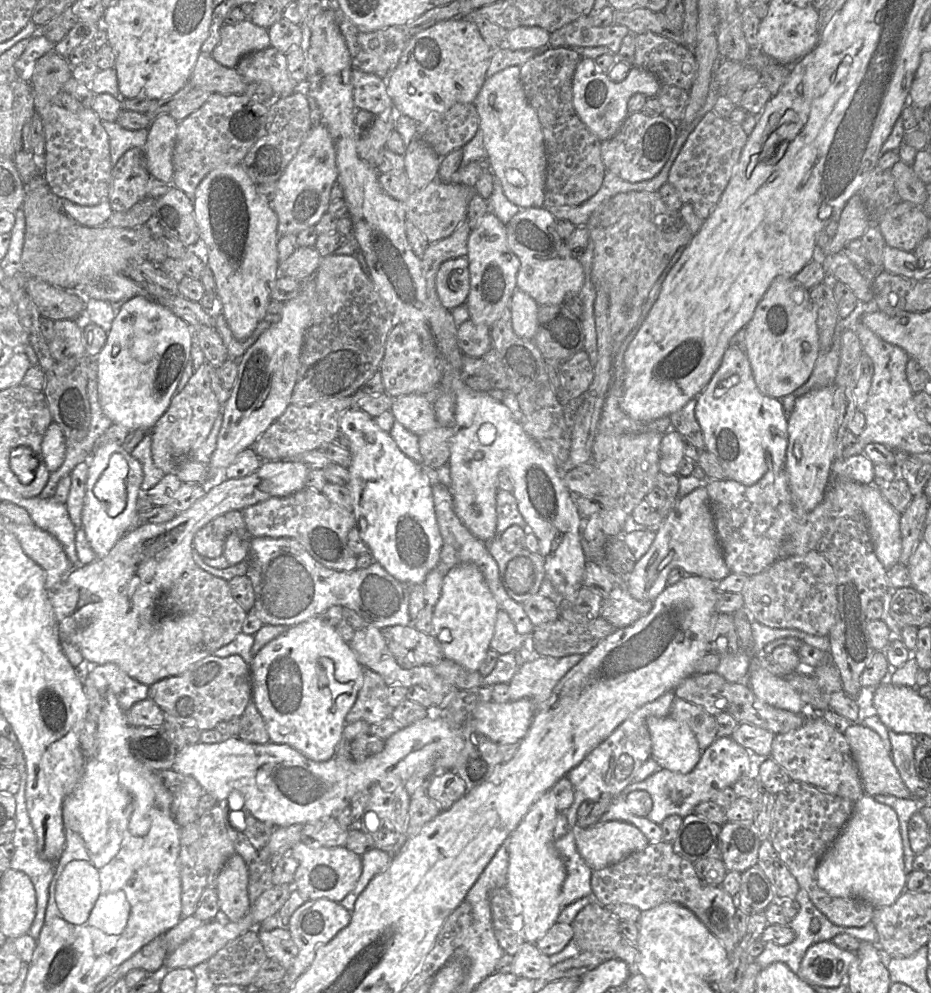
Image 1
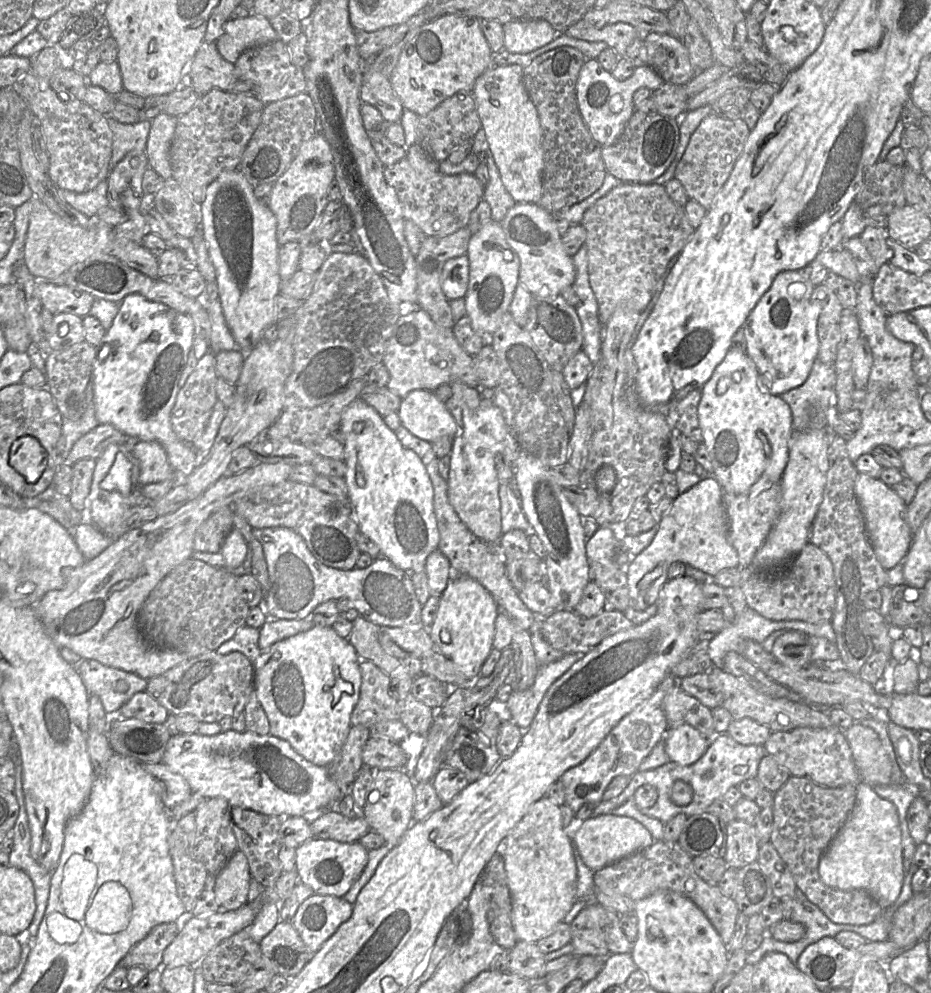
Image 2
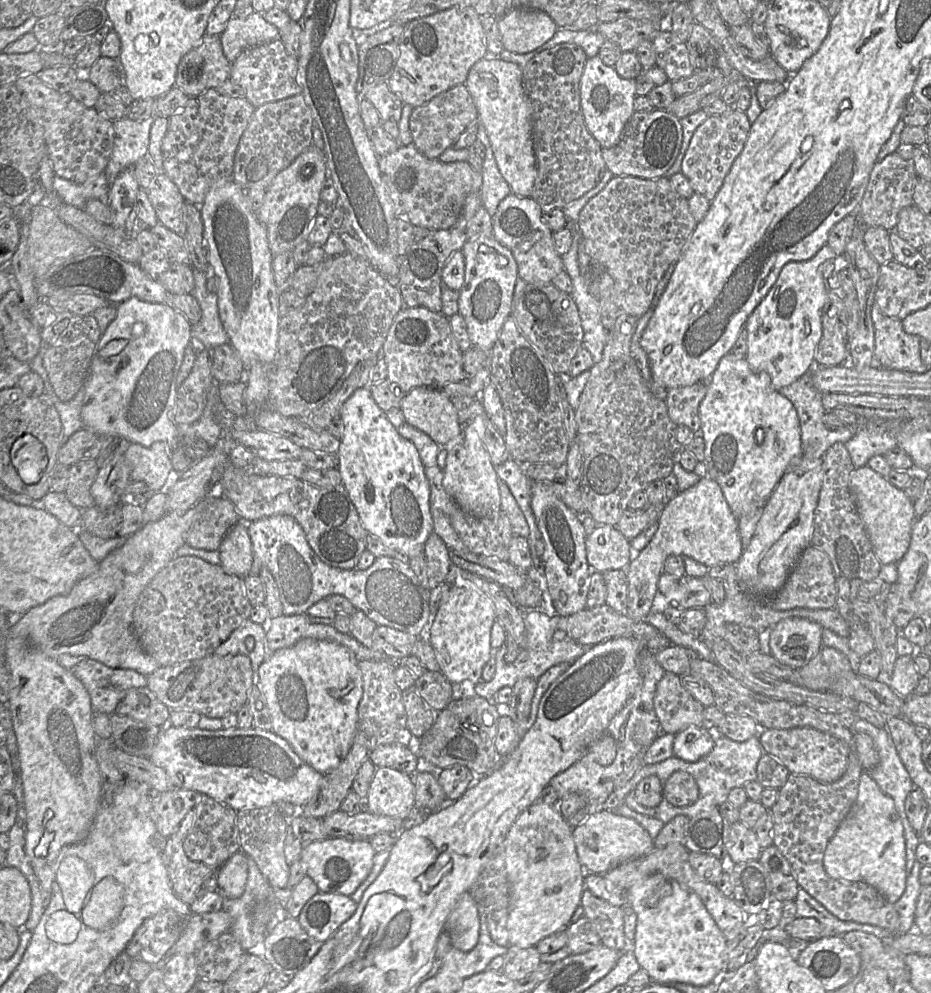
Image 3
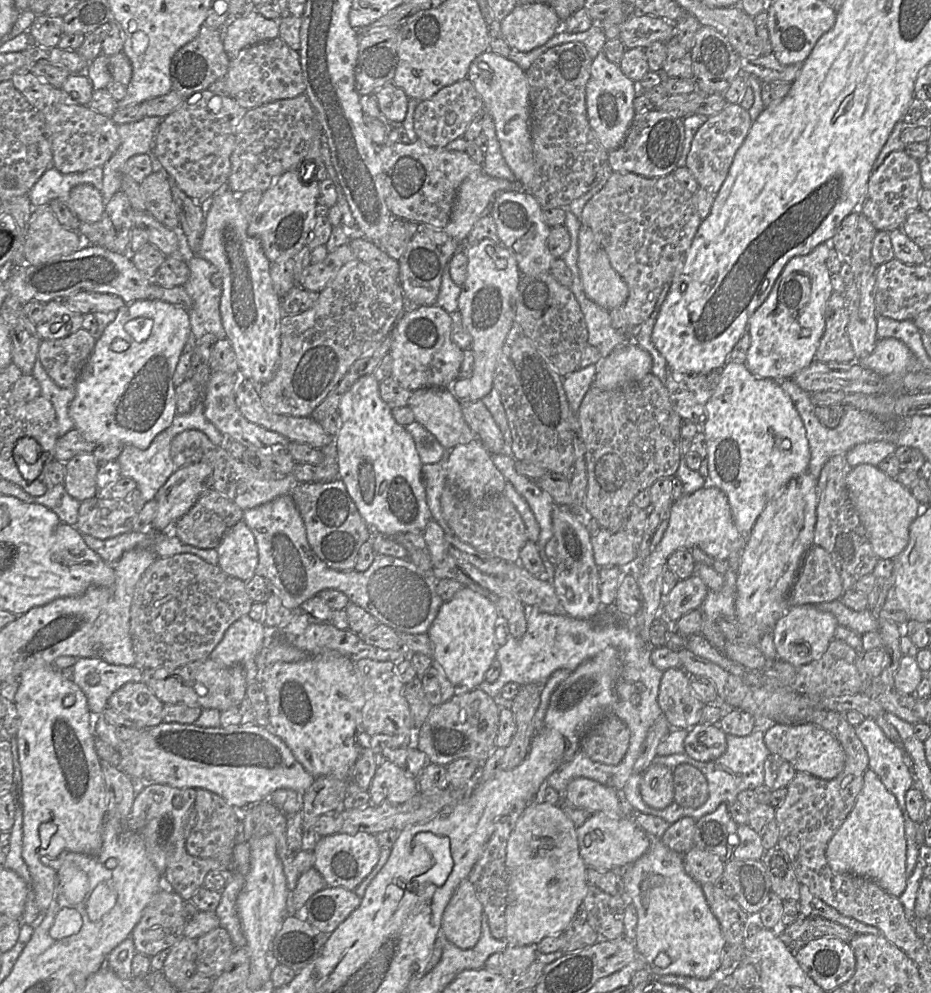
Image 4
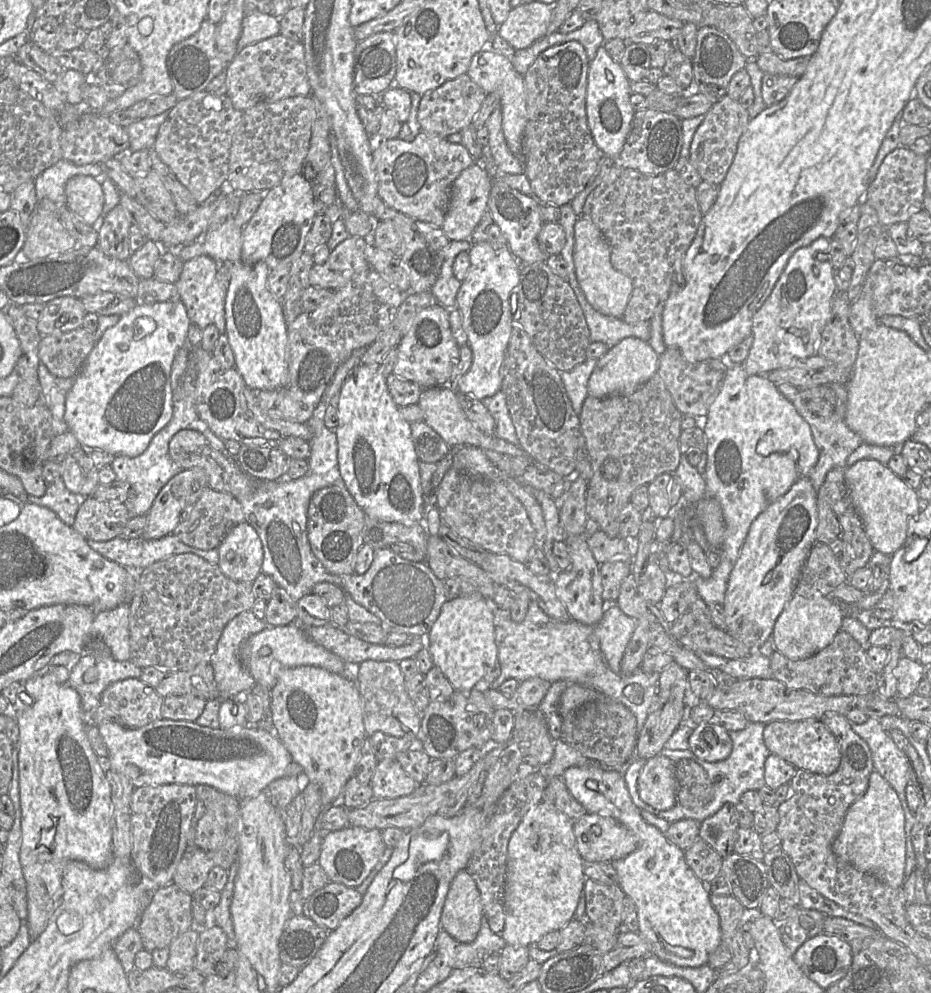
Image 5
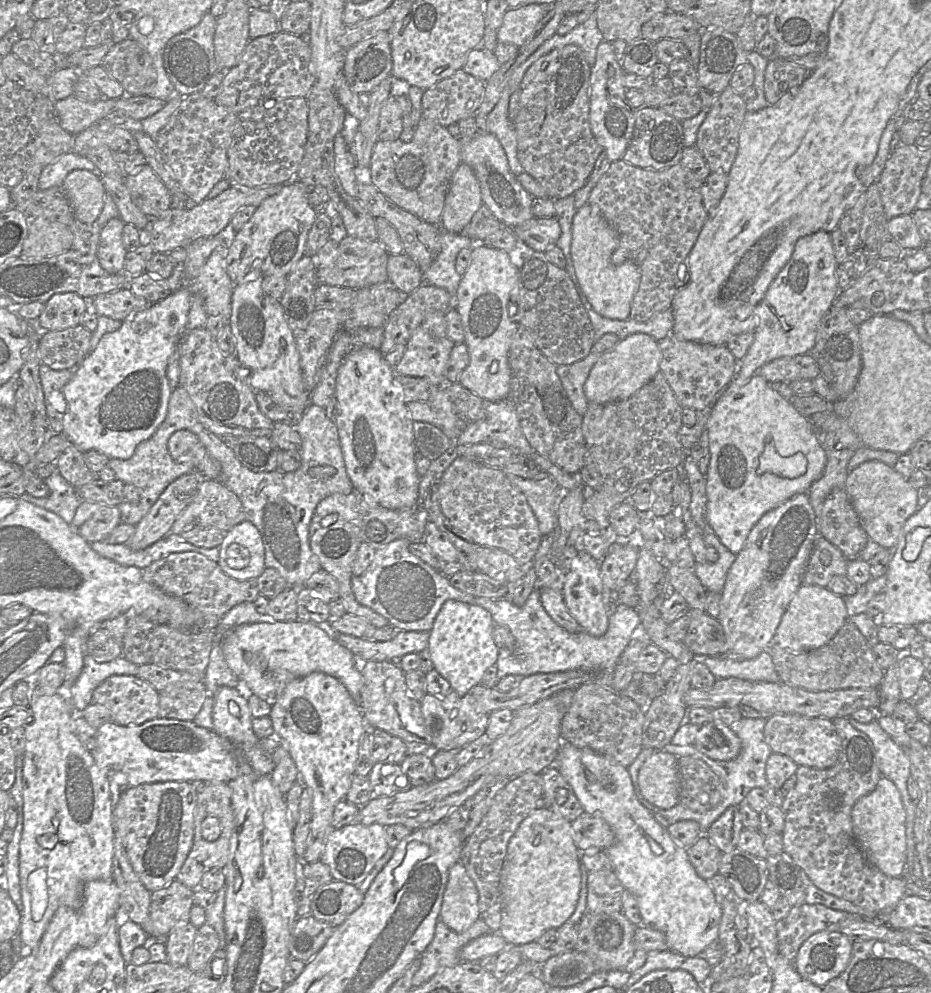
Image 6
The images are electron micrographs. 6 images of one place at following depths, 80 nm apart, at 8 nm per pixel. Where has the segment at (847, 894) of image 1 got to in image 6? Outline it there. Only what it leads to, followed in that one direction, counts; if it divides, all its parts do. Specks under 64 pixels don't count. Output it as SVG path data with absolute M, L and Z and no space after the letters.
M881 777L875 789L860 798L851 811L855 841L868 862L889 877L901 877L907 859L906 811L895 784Z

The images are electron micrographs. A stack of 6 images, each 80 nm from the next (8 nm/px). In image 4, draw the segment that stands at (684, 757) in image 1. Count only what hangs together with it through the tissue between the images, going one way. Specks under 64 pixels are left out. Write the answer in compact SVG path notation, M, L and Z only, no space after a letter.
M697 724L684 740L685 753L701 762L719 758L727 748L726 733L717 725Z

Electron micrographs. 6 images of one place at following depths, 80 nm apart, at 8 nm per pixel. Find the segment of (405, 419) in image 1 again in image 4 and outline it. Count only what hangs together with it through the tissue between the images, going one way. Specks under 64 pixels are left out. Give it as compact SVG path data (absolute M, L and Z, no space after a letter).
M421 388L414 391L408 407L413 411L415 421L432 433L445 449L465 445L477 438L466 423L460 401L446 388Z

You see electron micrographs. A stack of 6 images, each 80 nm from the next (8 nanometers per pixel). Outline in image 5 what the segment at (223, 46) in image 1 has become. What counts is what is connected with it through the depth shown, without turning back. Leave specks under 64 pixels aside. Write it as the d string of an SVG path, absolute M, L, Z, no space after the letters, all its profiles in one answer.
M256 10L246 15L243 19L238 48L240 50L248 45L278 34L280 34L279 18Z

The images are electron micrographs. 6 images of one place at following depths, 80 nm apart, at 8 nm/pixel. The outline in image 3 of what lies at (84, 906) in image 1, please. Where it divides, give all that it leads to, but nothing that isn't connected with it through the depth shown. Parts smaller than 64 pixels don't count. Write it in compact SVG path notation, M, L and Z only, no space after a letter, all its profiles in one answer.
M77 856L66 857L56 872L67 911L83 921L82 910L96 885L91 867Z

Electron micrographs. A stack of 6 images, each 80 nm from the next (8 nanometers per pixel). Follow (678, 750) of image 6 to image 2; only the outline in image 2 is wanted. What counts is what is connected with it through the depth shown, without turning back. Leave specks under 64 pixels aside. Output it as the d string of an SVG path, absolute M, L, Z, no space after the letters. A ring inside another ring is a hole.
M727 733L716 734L710 740L704 754L693 764L682 766L668 761L655 769L637 771L627 787L618 796L608 801L600 801L595 805L591 816L596 817L611 813L613 809L630 800L636 789L644 784L653 786L657 790L658 797L652 807L639 809L642 814L656 818L663 824L677 814L685 814L687 817L701 814L707 810L714 800L721 799L730 787L737 787L744 780L756 778L759 762L766 754L762 746L743 745L733 740ZM677 780L688 783L693 789L693 799L686 806L677 806L670 799L672 785Z

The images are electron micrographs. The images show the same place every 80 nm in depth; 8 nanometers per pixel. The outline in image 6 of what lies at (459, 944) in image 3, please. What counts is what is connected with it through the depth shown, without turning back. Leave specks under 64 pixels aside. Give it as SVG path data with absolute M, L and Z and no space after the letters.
M456 862L449 869L448 882L444 891L440 909L440 919L456 933L463 933L479 919L479 894L473 880L467 874L463 864Z

